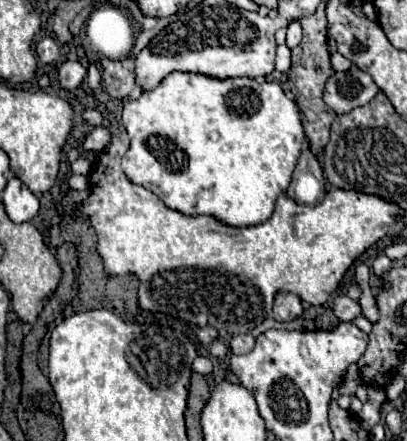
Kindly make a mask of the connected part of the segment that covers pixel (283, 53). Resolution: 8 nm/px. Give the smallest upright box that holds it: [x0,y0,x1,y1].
[276,45,290,73]

